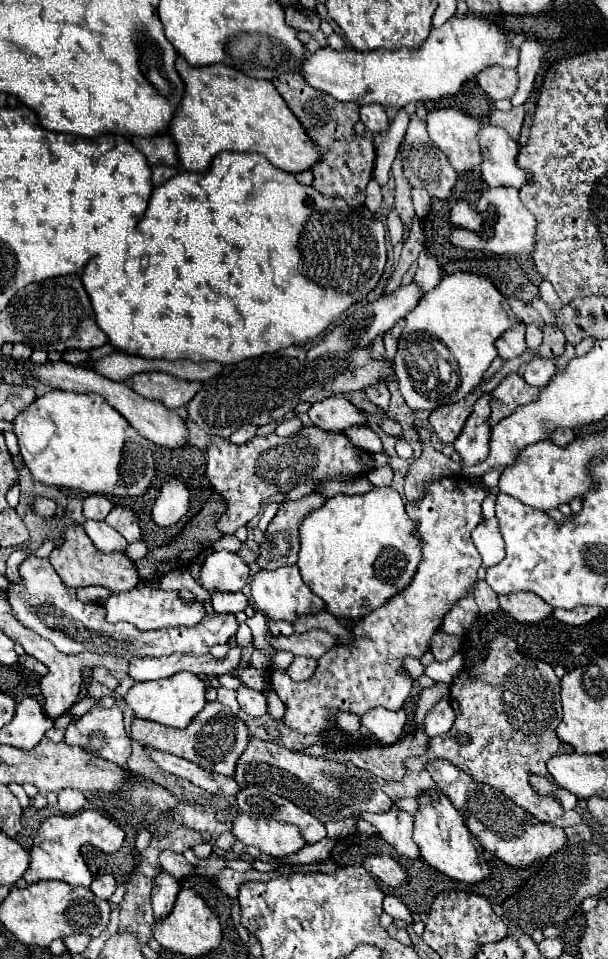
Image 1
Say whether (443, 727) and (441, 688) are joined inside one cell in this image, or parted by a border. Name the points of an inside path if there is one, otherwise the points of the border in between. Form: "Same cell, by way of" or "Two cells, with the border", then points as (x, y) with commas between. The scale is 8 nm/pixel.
Two cells, with the border (423, 730), (423, 724), (426, 713), (430, 709), (432, 709), (432, 707), (436, 705), (436, 703), (439, 703), (442, 699), (449, 699)

